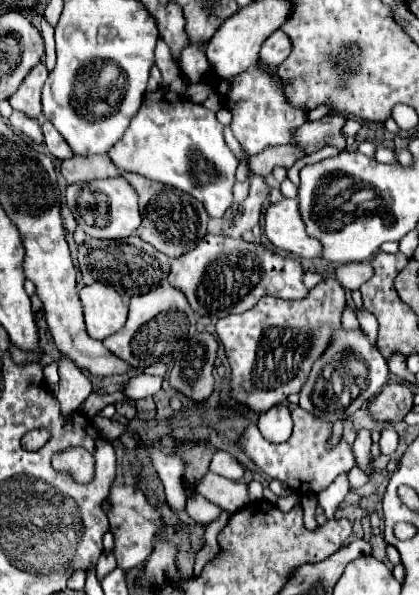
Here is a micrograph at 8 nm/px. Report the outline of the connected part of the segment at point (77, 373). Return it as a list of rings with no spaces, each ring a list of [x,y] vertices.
[[[64,356],[58,362],[58,372],[60,372],[60,392],[56,398],[60,404],[60,414],[62,418],[72,418],[72,414],[92,392],[92,386],[86,374]]]

